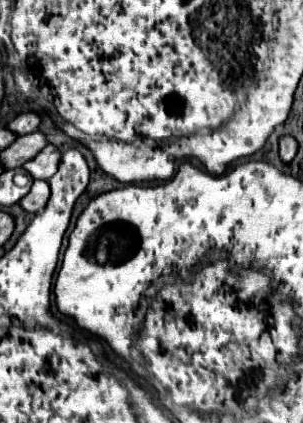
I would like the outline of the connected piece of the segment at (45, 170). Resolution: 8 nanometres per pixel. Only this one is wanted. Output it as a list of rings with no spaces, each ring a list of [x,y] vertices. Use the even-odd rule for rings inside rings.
[[[49,145],[43,147],[31,161],[27,161],[23,165],[23,169],[33,177],[33,179],[43,179],[47,181],[55,171],[57,171],[57,163],[59,163],[61,153],[57,151],[57,147]]]

